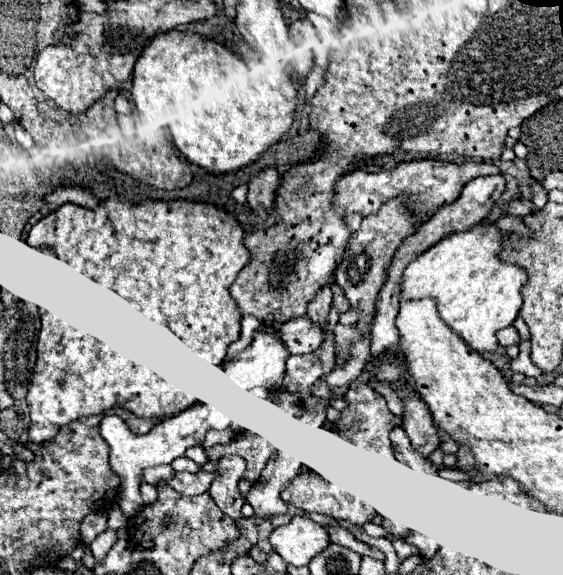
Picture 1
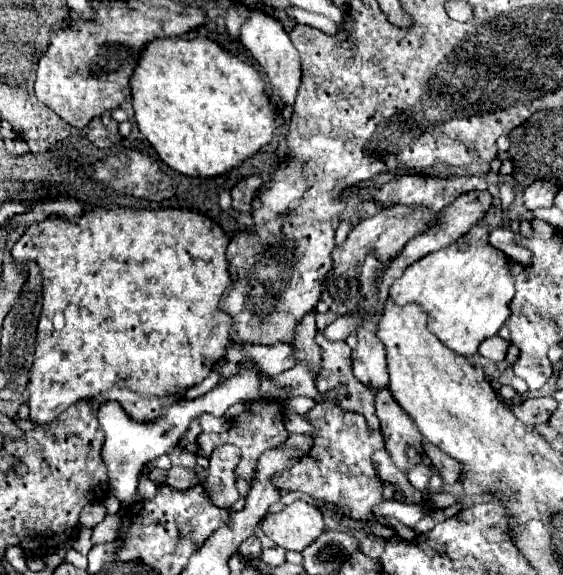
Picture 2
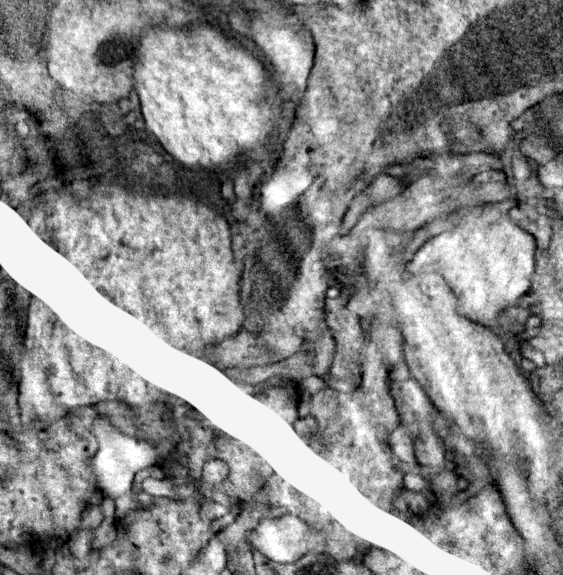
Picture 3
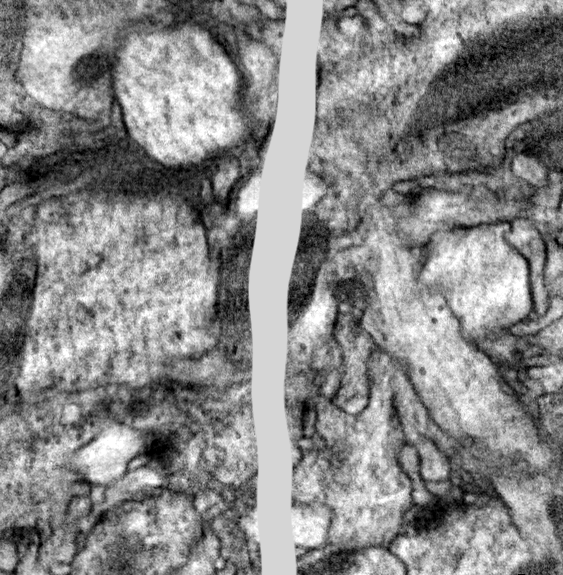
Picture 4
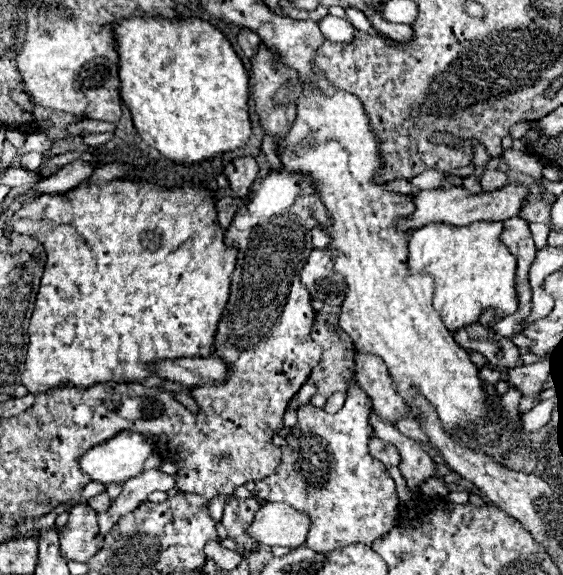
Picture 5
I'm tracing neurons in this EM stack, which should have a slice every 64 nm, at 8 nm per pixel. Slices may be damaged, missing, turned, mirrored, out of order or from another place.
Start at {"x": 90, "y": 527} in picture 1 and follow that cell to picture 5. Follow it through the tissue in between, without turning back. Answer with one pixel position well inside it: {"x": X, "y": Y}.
{"x": 101, "y": 503}

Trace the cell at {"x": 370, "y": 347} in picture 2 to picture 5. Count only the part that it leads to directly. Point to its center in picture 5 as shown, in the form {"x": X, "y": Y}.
{"x": 326, "y": 471}

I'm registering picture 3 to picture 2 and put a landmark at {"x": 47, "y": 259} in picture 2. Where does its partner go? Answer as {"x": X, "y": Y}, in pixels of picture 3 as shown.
{"x": 60, "y": 241}

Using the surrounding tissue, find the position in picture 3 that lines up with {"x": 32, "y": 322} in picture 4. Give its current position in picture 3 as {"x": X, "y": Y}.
{"x": 26, "y": 340}

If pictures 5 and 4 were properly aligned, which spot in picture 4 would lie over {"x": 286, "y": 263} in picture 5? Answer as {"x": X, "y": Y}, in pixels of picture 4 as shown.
{"x": 308, "y": 264}

